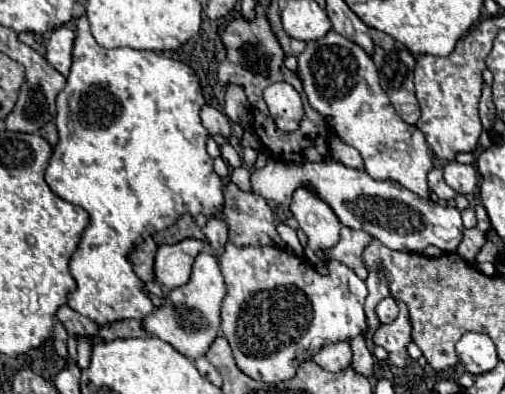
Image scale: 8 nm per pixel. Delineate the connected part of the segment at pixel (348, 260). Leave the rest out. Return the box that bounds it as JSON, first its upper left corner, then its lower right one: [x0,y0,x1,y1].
[325,227,371,279]

